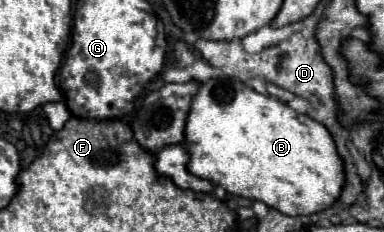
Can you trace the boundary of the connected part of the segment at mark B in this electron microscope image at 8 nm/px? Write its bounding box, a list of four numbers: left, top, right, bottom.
[182,78,344,216]

